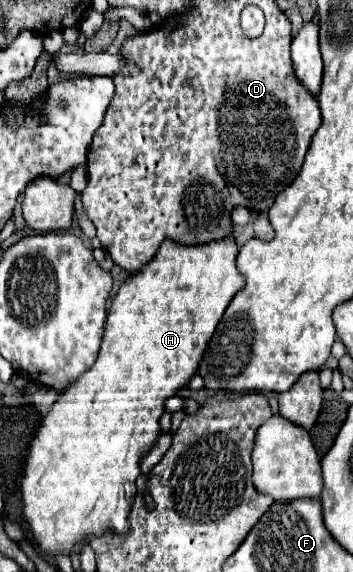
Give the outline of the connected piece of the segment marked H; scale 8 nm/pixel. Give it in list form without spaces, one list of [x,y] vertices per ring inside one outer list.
[[[227,236],[227,240],[217,240],[215,244],[199,244],[199,246],[185,246],[185,244],[175,244],[175,240],[163,240],[163,244],[159,246],[159,252],[149,260],[149,264],[145,264],[139,272],[131,274],[123,284],[121,288],[117,290],[115,294],[115,300],[111,304],[111,310],[109,310],[109,316],[107,316],[107,322],[105,322],[105,336],[103,336],[103,342],[101,342],[101,350],[99,350],[99,356],[95,360],[95,364],[83,372],[61,396],[59,400],[51,406],[49,414],[43,418],[39,430],[37,430],[37,436],[35,440],[31,442],[31,452],[25,460],[25,476],[21,480],[21,492],[23,492],[23,516],[33,532],[33,538],[37,540],[39,548],[43,554],[49,554],[49,556],[57,556],[57,554],[65,554],[69,556],[73,546],[77,542],[87,542],[91,536],[101,536],[105,532],[117,532],[117,534],[125,534],[127,532],[127,514],[131,510],[131,504],[133,504],[133,498],[135,498],[135,492],[137,492],[137,486],[135,486],[135,480],[137,476],[141,474],[139,472],[139,460],[145,452],[151,450],[151,446],[155,444],[155,440],[159,438],[161,430],[159,430],[159,418],[161,414],[165,412],[163,410],[163,404],[167,398],[171,398],[179,388],[183,388],[191,376],[195,374],[199,362],[201,362],[201,356],[225,312],[225,308],[229,306],[231,298],[243,288],[245,280],[243,280],[243,274],[239,272],[237,268],[237,252],[239,252],[239,246],[235,242],[235,236]]]

